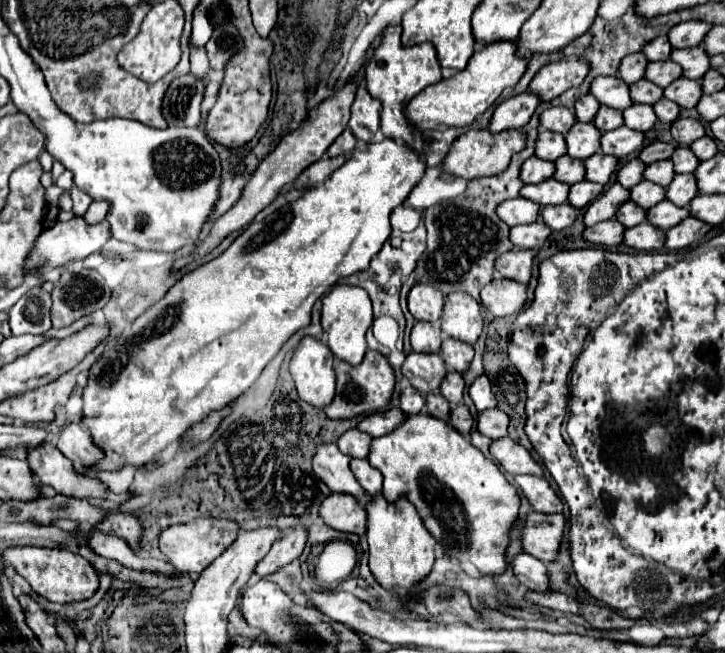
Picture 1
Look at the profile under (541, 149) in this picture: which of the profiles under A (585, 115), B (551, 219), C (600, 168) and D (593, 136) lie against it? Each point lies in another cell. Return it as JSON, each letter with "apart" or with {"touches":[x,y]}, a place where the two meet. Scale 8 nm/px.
{"A":"apart","B":"apart","C":"apart","D":{"touches":[566,144]}}

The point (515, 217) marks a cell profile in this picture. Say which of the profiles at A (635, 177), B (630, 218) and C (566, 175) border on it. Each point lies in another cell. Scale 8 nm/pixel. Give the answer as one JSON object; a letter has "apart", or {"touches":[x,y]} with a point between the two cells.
{"A":"apart","B":"apart","C":"apart"}

